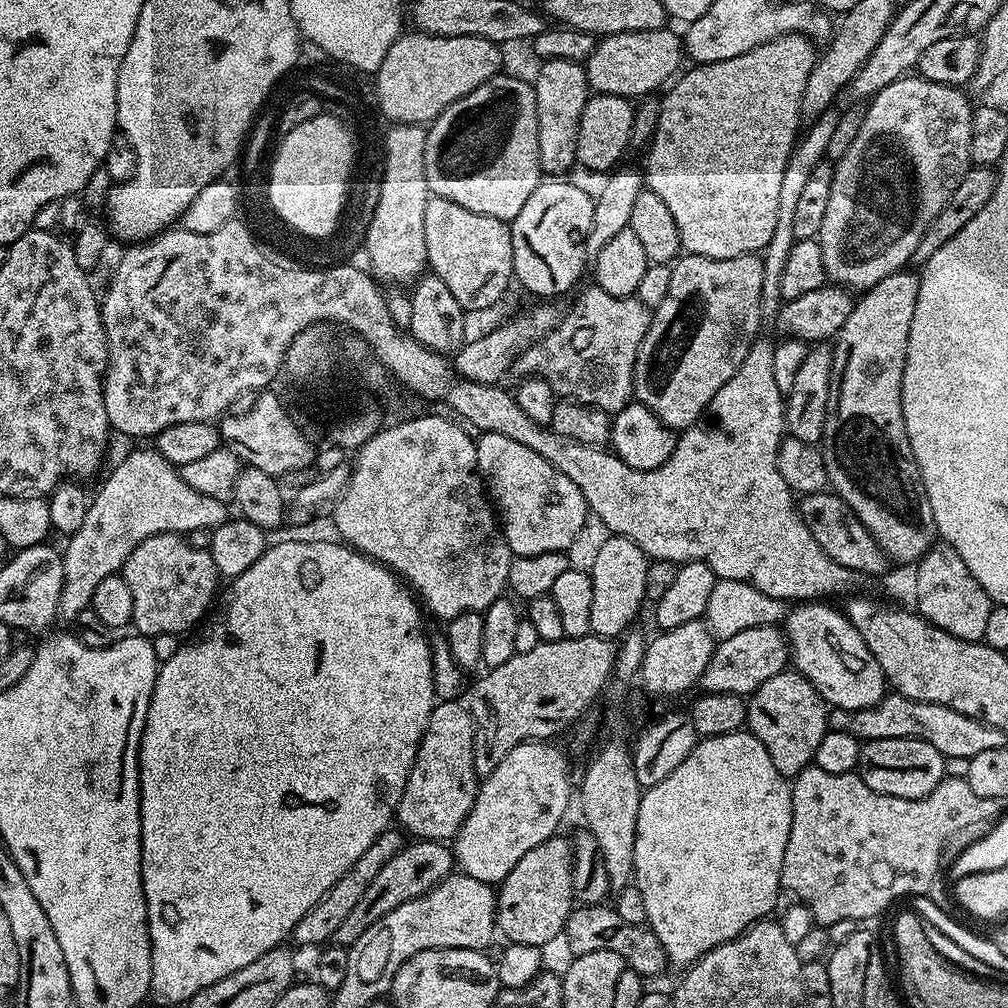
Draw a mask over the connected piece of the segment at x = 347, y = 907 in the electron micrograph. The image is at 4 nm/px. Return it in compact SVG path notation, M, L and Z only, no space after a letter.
M389 830L378 838L374 838L374 846L370 846L370 850L366 850L366 854L362 854L362 858L358 858L358 862L354 862L354 866L350 866L350 870L346 870L346 874L342 874L342 878L338 878L338 882L334 882L334 886L330 886L330 890L318 903L310 906L310 910L306 910L306 914L302 914L298 926L294 926L292 931L291 939L293 941L297 940L300 944L324 946L335 937L338 926L342 926L342 921L350 915L350 910L354 910L354 906L361 900L362 894L366 894L366 886L370 886L370 882L374 882L374 874L378 874L378 870L382 866L386 866L386 862L390 862L390 858L394 858L394 854L398 854L398 850L402 847L401 833L395 831Z

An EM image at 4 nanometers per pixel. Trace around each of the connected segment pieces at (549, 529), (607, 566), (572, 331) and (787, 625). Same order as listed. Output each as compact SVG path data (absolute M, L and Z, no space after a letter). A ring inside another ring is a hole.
M481 432L475 437L476 461L480 477L484 479L484 487L494 501L498 513L498 523L504 533L504 541L512 551L513 557L533 556L547 552L567 553L568 547L580 536L584 523L590 520L588 503L582 498L582 490L562 474L542 454L530 450L530 446L522 446L522 442L514 442L514 438L506 438L503 434Z
M611 534L605 537L605 540L597 546L596 553L592 556L592 568L590 567L590 575L594 582L594 599L593 605L590 606L591 635L620 638L635 625L632 623L635 622L640 607L646 604L646 570L650 560L630 538Z
M589 286L580 297L572 304L572 309L569 312L565 311L560 318L560 325L553 332L548 332L537 343L531 344L525 352L520 353L516 357L514 365L515 371L521 377L540 376L546 382L550 382L550 386L557 394L557 397L565 400L577 400L580 404L588 404L591 408L601 408L603 412L615 414L625 408L625 406L633 399L634 393L632 390L632 379L634 378L634 362L638 358L638 350L642 346L642 338L646 338L646 330L652 321L652 312L646 307L642 301L637 300L635 296L615 296L614 294L606 294L606 290L595 286Z
M800 602L787 613L782 631L788 638L791 667L801 672L832 708L847 712L873 708L886 695L884 672L847 615L828 604L831 603Z

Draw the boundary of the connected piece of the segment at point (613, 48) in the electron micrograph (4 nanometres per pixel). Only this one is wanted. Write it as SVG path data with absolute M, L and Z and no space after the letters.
M665 26L658 30L623 32L617 36L597 39L596 49L588 55L586 61L589 89L601 96L629 98L644 98L655 93L655 88L663 89L681 71L680 60L685 59L681 37L675 36L670 29Z

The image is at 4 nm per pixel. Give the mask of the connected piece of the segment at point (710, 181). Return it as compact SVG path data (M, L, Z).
M779 36L775 42L758 46L737 60L692 66L688 76L679 77L680 84L671 85L672 92L663 93L654 146L646 152L646 184L674 214L685 253L719 260L763 253L774 235L784 163L802 128L802 90L806 90L806 78L817 59L817 45L808 37Z

